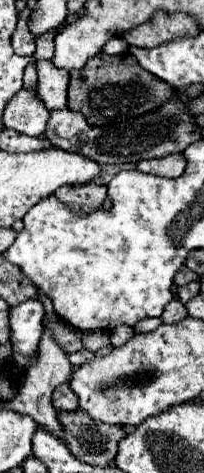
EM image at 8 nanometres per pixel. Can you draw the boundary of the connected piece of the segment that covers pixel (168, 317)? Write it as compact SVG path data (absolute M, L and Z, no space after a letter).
M173 299L171 303L167 303L167 309L163 311L161 321L163 323L175 323L175 321L181 321L185 317L187 317L187 311L185 311L183 303L179 299Z

